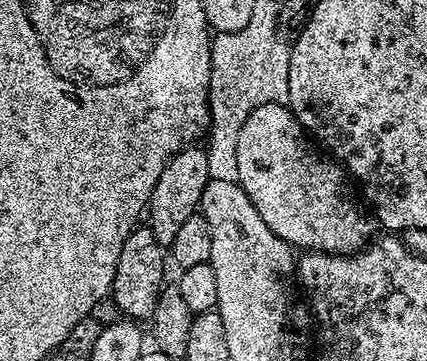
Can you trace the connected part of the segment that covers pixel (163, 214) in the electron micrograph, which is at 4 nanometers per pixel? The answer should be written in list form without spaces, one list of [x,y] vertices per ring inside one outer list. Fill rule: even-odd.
[[[186,145],[167,161],[163,173],[159,173],[159,181],[155,181],[155,189],[151,189],[147,208],[147,226],[151,229],[151,233],[155,233],[155,241],[159,241],[162,247],[172,248],[175,236],[178,235],[180,227],[187,222],[187,217],[198,214],[203,189],[209,181],[207,153],[204,146]]]

